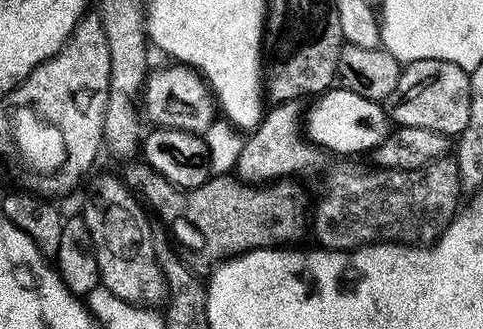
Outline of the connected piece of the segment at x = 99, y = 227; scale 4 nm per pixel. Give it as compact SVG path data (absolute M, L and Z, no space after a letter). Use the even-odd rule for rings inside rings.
M117 173L106 174L99 180L94 199L87 204L84 217L88 232L92 232L101 285L108 287L116 297L135 306L157 308L167 301L168 291L166 278L162 275L156 256L156 235L150 227L151 215L148 210L146 215L145 209L147 207L139 201L135 191Z

